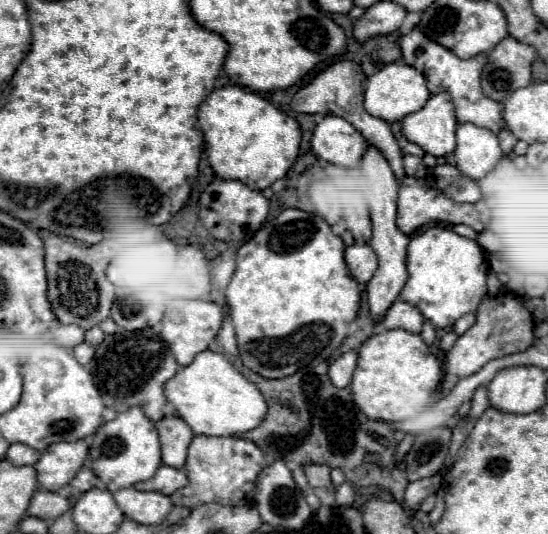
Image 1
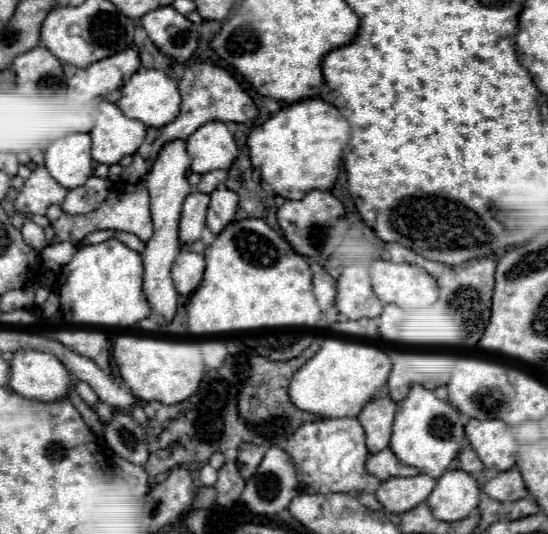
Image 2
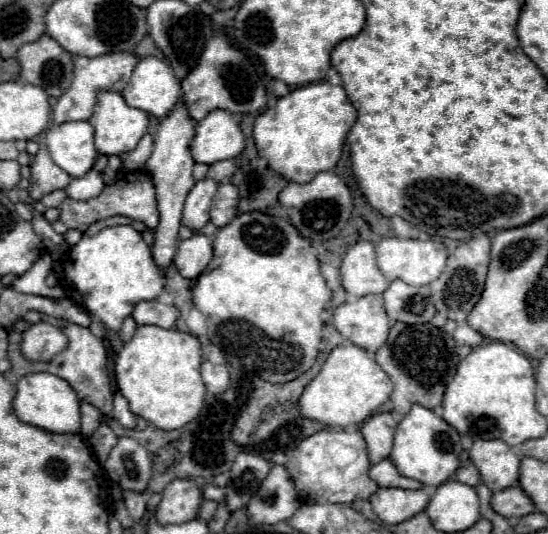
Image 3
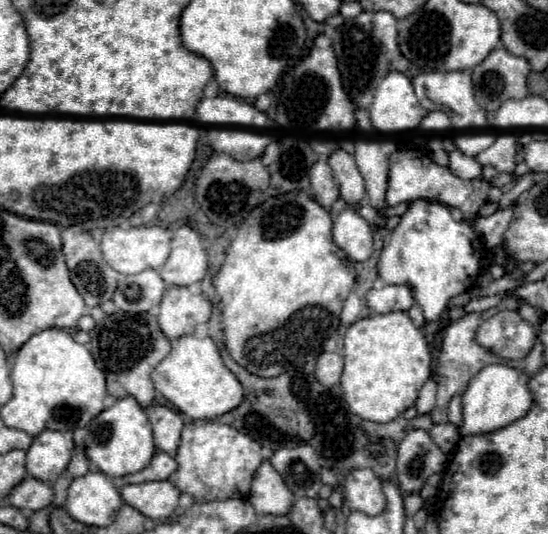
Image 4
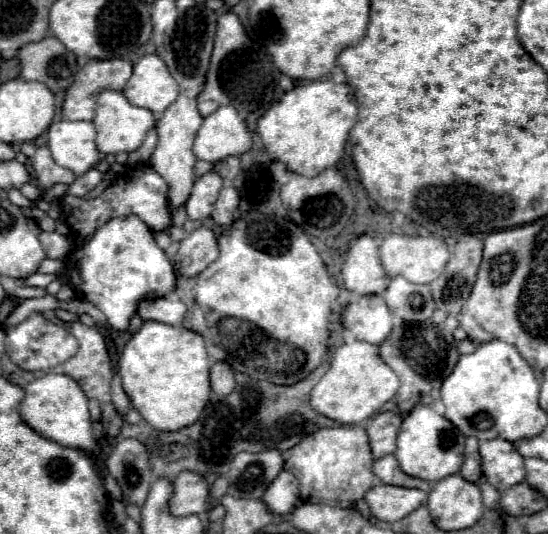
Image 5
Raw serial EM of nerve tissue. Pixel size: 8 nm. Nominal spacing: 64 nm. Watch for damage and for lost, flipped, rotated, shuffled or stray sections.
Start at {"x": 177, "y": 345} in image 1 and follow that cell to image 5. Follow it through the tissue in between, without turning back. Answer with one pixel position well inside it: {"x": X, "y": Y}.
{"x": 370, "y": 320}

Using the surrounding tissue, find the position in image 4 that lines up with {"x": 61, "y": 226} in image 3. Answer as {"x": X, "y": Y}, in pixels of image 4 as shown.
{"x": 487, "y": 209}

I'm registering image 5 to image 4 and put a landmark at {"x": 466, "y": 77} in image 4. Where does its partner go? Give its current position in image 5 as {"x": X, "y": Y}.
{"x": 80, "y": 63}

